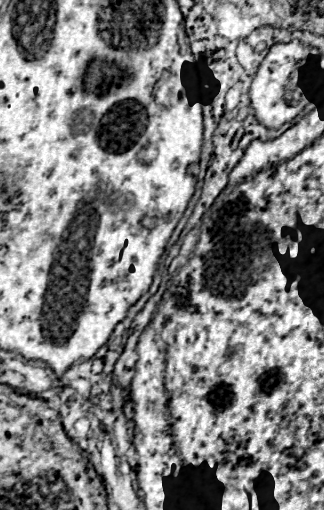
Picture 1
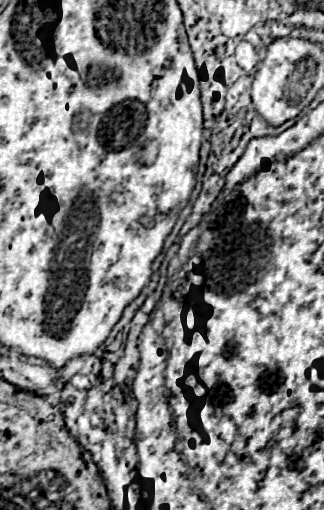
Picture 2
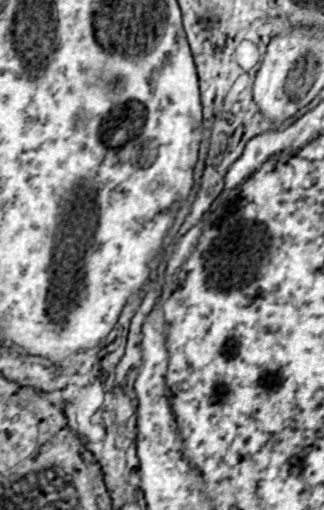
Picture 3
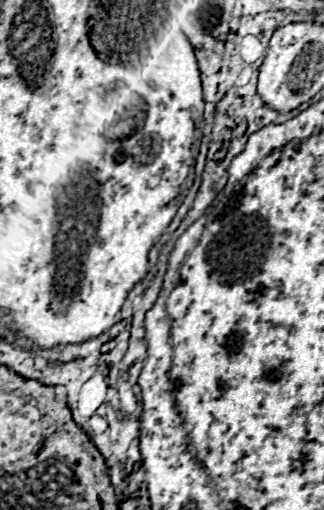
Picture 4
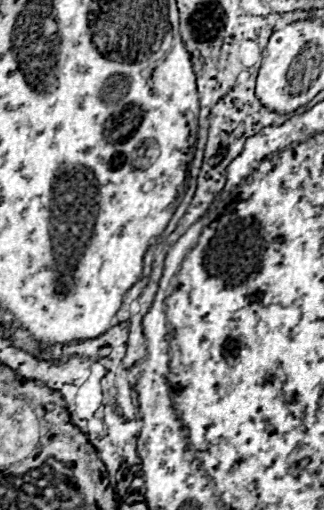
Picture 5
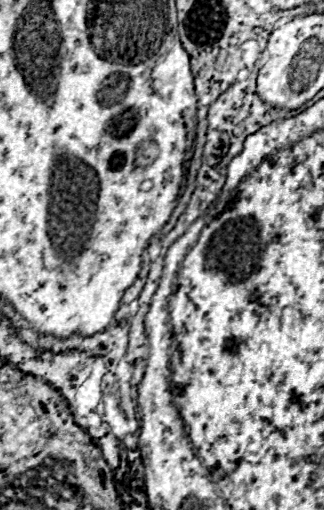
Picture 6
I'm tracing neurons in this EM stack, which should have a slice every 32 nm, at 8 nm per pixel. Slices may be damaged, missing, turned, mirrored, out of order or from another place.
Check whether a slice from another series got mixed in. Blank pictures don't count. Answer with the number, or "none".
none

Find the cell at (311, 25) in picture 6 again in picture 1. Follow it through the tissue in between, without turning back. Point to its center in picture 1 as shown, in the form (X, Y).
(287, 81)

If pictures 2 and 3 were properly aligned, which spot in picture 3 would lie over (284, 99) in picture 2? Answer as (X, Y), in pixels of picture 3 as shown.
(284, 99)

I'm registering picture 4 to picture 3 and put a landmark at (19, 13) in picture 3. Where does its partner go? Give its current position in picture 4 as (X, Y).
(16, 18)

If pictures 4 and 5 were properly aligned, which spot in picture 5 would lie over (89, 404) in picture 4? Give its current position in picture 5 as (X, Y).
(86, 409)

